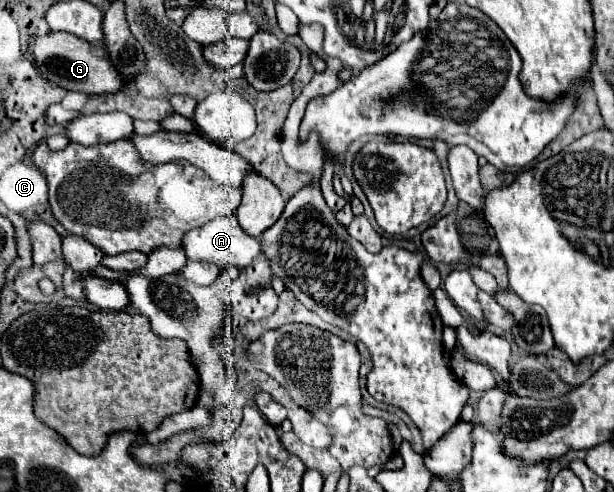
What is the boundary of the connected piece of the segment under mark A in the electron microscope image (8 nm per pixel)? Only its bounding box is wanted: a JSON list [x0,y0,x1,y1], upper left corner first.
[183,216,261,270]

